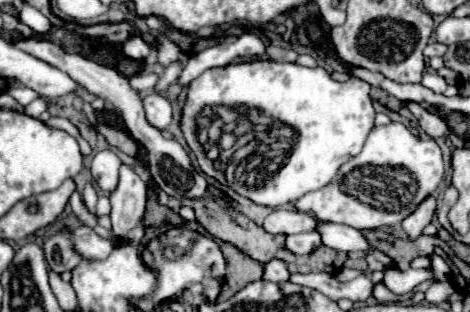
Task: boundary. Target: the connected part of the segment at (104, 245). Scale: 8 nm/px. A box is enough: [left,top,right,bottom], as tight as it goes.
[71,226,113,260]

